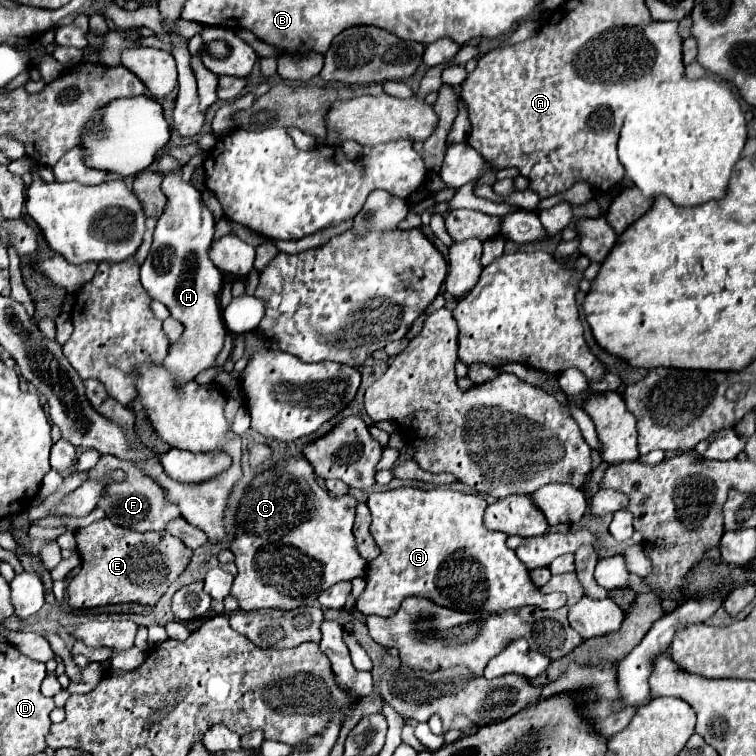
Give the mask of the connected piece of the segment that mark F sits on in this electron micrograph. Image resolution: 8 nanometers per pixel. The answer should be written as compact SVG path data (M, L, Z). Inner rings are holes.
M102 454L98 464L88 472L88 480L106 480L106 490L98 500L98 508L102 508L106 516L118 526L124 526L136 532L148 532L148 530L162 532L170 520L180 516L178 508L166 500L164 490L152 478L142 474L132 462L118 462L118 458L110 458L110 454ZM112 470L122 470L126 478L122 482L114 482L110 478Z

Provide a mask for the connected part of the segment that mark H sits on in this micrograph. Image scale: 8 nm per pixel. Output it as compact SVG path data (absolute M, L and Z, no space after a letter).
M182 172L166 174L162 192L168 202L162 218L158 218L150 254L140 268L140 280L146 292L154 300L162 302L170 314L184 324L182 340L170 346L170 354L164 360L164 366L172 372L174 382L180 386L194 380L200 370L216 368L216 358L226 336L218 302L222 274L208 258L208 250L214 240L214 218L204 206L200 192L192 184L182 182Z

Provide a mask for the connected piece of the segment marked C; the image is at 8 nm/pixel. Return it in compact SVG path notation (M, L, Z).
M284 456L272 468L256 476L246 488L236 512L236 538L230 544L236 556L238 576L232 584L232 596L238 598L240 608L282 608L294 610L300 606L312 606L318 594L336 582L354 580L366 572L366 560L354 548L352 522L356 514L356 500L352 496L336 498L318 486L314 470L306 458Z

